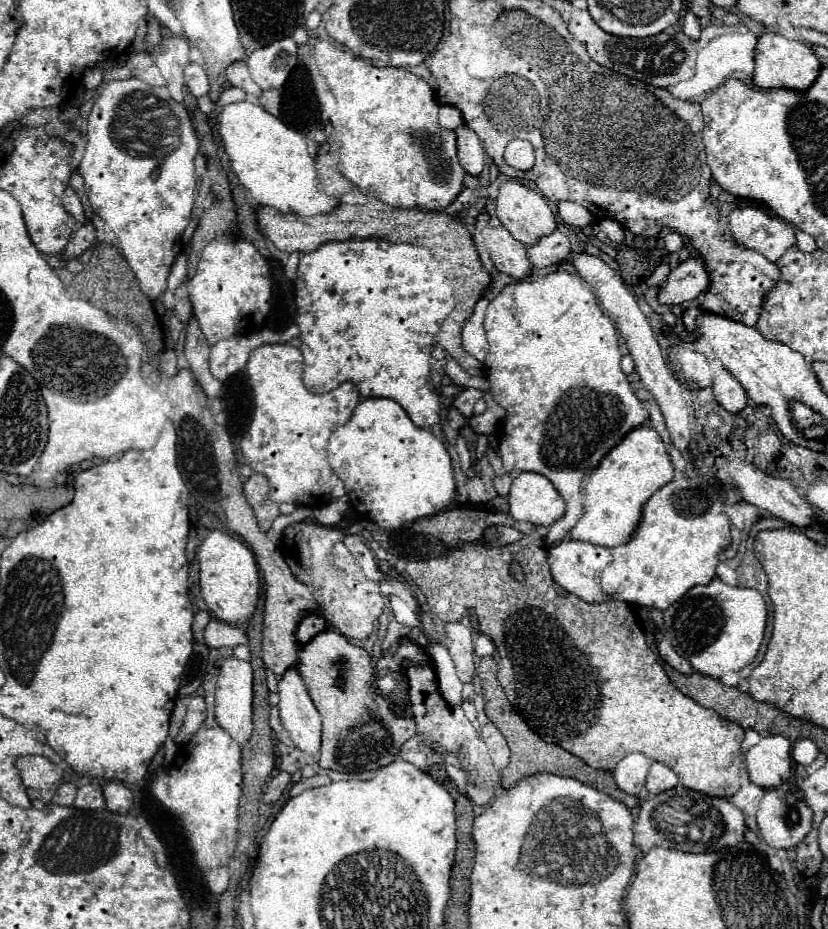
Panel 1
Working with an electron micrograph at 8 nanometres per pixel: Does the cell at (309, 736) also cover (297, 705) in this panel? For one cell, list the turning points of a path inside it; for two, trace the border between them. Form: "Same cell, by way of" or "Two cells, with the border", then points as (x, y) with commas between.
Same cell, by way of (295, 720)

